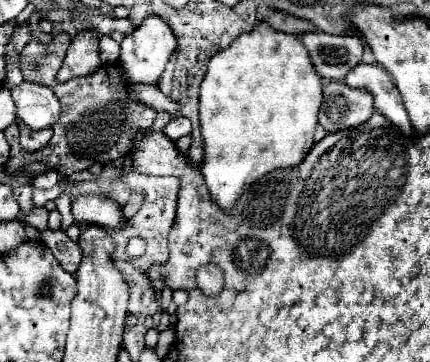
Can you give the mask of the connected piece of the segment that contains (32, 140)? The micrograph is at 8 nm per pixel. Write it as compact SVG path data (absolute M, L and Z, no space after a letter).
M21 126L21 136L19 136L19 140L21 140L21 146L23 146L27 152L35 152L35 150L41 150L43 146L47 146L49 140L51 140L51 136L53 136L53 130L51 130L51 128L49 128L49 130L45 128L45 130L33 132L33 130Z

